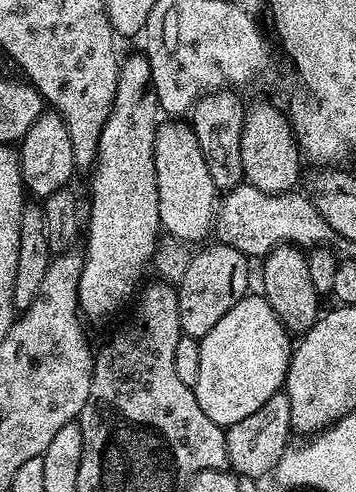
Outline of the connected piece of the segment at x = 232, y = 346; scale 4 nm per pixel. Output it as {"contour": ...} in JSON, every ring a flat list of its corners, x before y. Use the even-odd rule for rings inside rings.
{"contour":[[258,293,247,294,212,329,200,340,200,381,193,387,196,401,200,401,200,409,216,426,228,428,236,425,236,421,244,421,251,413,256,413,264,401,268,401,286,382,286,371,290,368,292,339,285,325,276,317,272,305,268,305,265,297]]}

